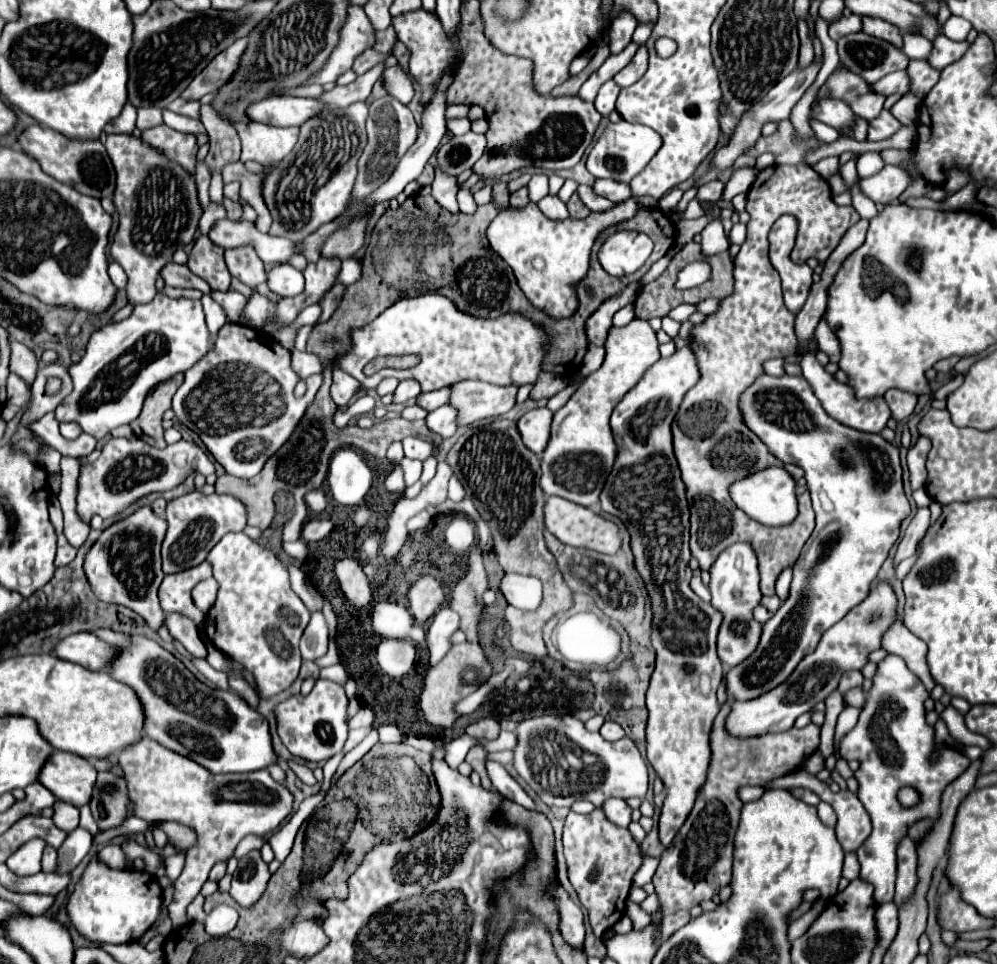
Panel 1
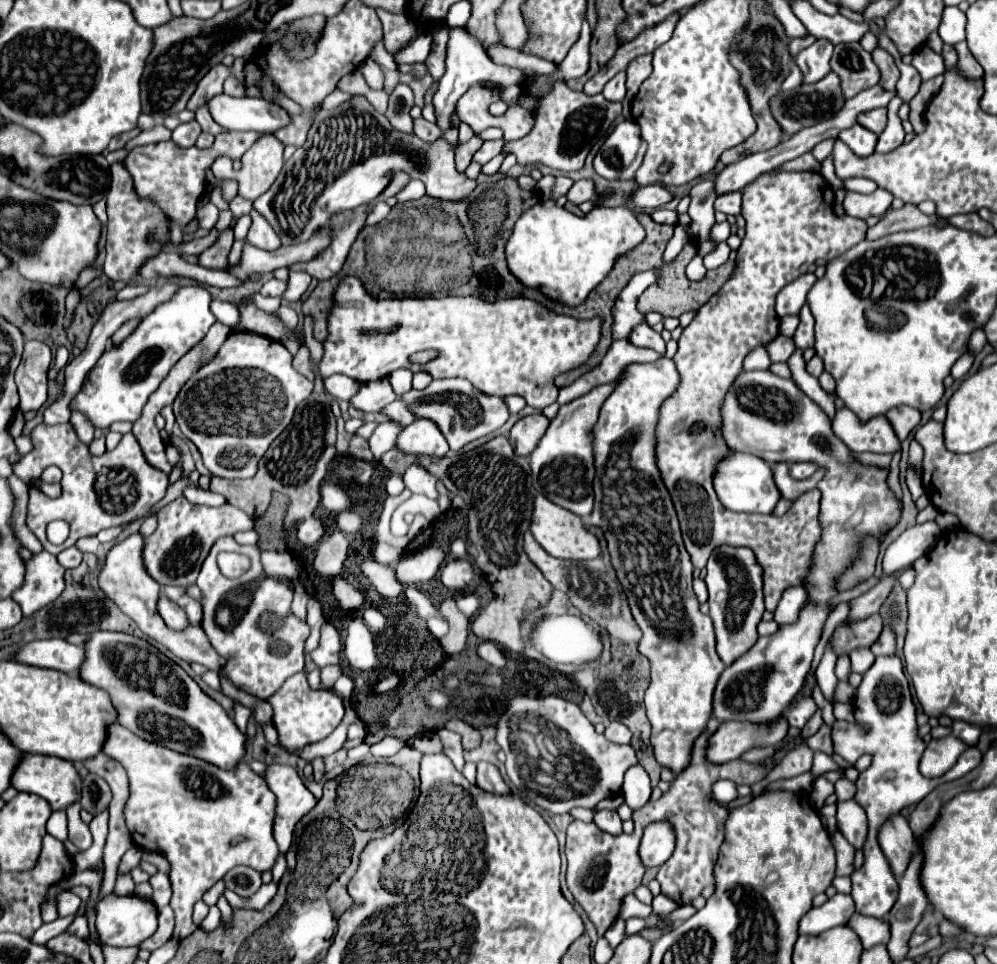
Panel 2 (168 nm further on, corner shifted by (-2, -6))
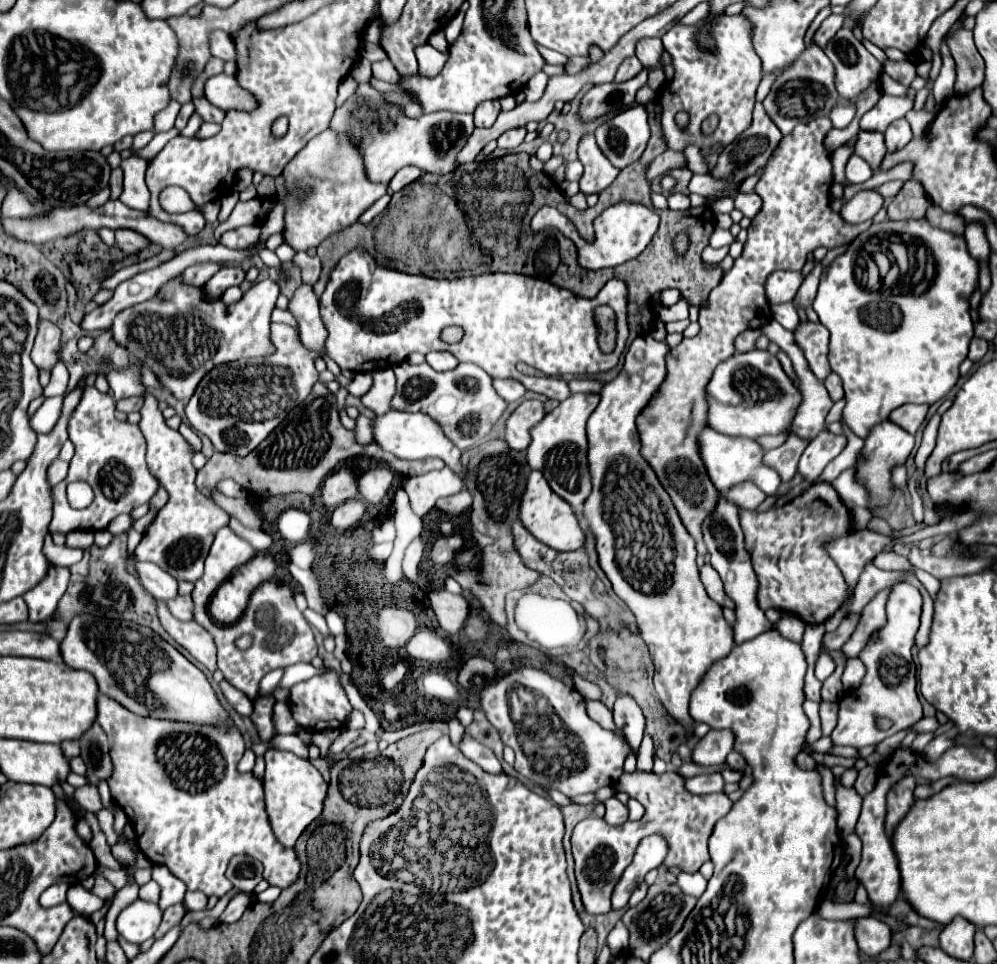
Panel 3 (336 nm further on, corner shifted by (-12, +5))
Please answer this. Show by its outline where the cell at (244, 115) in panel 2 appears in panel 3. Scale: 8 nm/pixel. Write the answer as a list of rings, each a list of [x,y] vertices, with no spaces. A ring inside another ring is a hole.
[[[214,75],[206,81],[204,87],[206,99],[214,103],[216,107],[228,111],[228,109],[256,109],[256,97],[248,93],[248,89],[240,89],[236,85],[236,79],[230,75]]]

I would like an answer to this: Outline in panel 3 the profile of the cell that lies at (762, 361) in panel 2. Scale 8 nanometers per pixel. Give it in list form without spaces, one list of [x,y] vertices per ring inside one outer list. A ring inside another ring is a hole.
[[[748,329],[746,333],[740,333],[736,337],[736,351],[738,353],[748,353],[748,351],[756,349],[756,341],[758,341],[760,335],[762,335],[760,329]]]

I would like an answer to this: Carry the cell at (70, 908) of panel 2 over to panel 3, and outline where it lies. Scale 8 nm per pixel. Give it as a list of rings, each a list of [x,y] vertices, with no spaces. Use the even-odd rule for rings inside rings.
[[[96,877],[96,885],[90,889],[90,893],[94,893],[94,895],[98,895],[100,899],[106,899],[106,897],[110,897],[110,895],[114,895],[116,893],[116,889],[106,881],[106,879],[102,879],[102,877]]]

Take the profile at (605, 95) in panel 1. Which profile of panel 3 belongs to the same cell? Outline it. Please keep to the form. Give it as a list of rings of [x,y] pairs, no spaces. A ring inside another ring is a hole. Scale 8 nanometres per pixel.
[[[628,57],[628,59],[624,59],[622,65],[618,67],[618,73],[616,73],[616,79],[614,79],[614,81],[616,81],[616,83],[628,81],[628,79],[636,77],[636,73],[640,73],[640,69],[642,69],[640,61],[638,61],[636,57]]]

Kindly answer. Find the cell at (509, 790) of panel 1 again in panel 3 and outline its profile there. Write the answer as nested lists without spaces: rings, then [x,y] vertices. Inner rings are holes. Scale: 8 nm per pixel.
[[[464,735],[462,743],[460,743],[460,751],[462,751],[470,761],[474,761],[476,765],[480,765],[486,773],[490,773],[490,775],[502,773],[502,765],[500,765],[500,761],[496,759],[496,755],[494,755],[488,747],[480,745],[476,739]]]

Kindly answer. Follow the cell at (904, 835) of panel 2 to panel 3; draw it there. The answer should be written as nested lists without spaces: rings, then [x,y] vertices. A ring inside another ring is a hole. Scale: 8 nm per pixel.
[[[904,777],[896,787],[890,789],[888,793],[888,811],[886,811],[886,835],[892,839],[896,823],[908,815],[908,811],[914,805],[914,787],[916,779],[914,777]]]

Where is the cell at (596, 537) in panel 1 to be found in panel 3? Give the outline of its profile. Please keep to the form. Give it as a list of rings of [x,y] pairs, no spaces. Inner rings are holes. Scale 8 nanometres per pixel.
[[[532,471],[524,497],[522,497],[522,505],[520,505],[520,519],[524,523],[524,527],[544,545],[556,549],[556,551],[576,551],[582,549],[586,543],[586,535],[580,529],[580,523],[576,519],[576,513],[572,511],[572,507],[562,499],[556,497],[556,493],[552,493],[550,485],[544,481],[544,475],[540,471]]]

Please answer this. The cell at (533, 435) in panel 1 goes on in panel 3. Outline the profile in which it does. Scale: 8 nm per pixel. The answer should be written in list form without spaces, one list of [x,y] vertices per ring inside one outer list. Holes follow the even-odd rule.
[[[524,401],[508,419],[504,439],[516,451],[528,449],[532,441],[532,427],[544,419],[544,405],[540,401]]]

